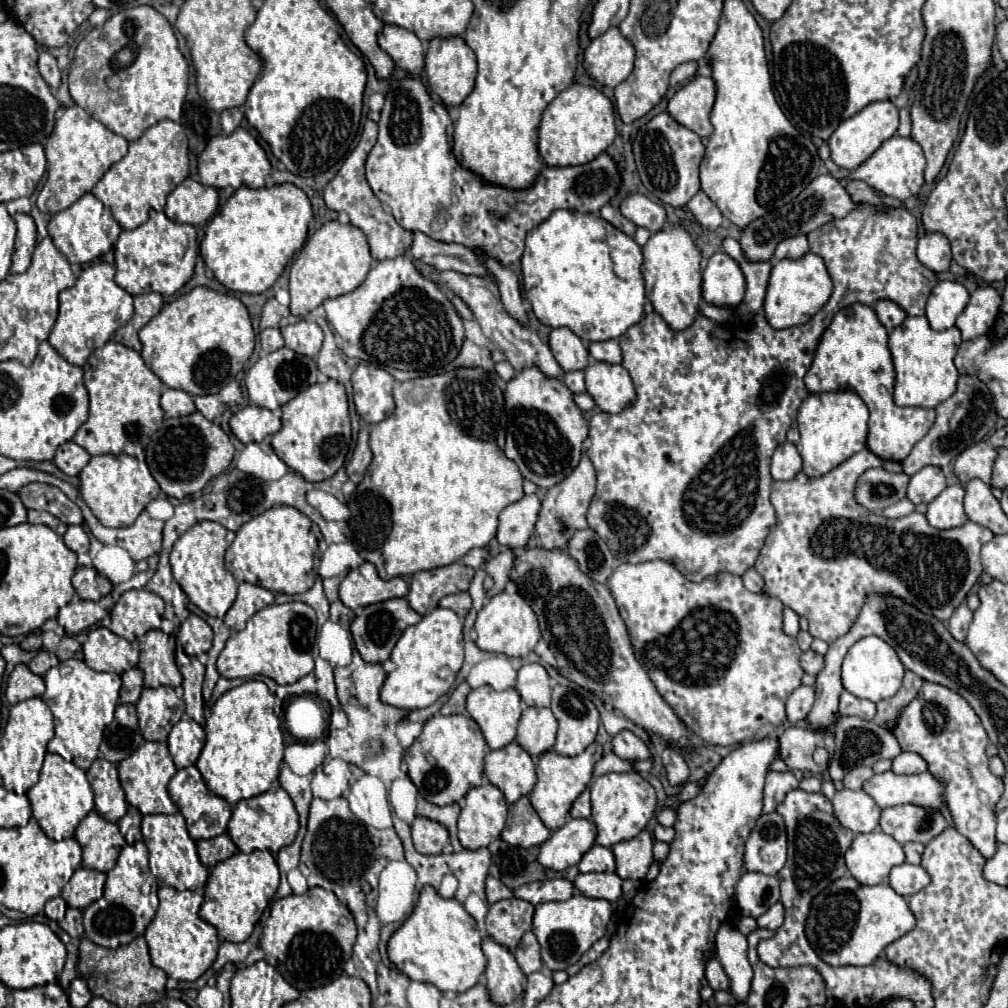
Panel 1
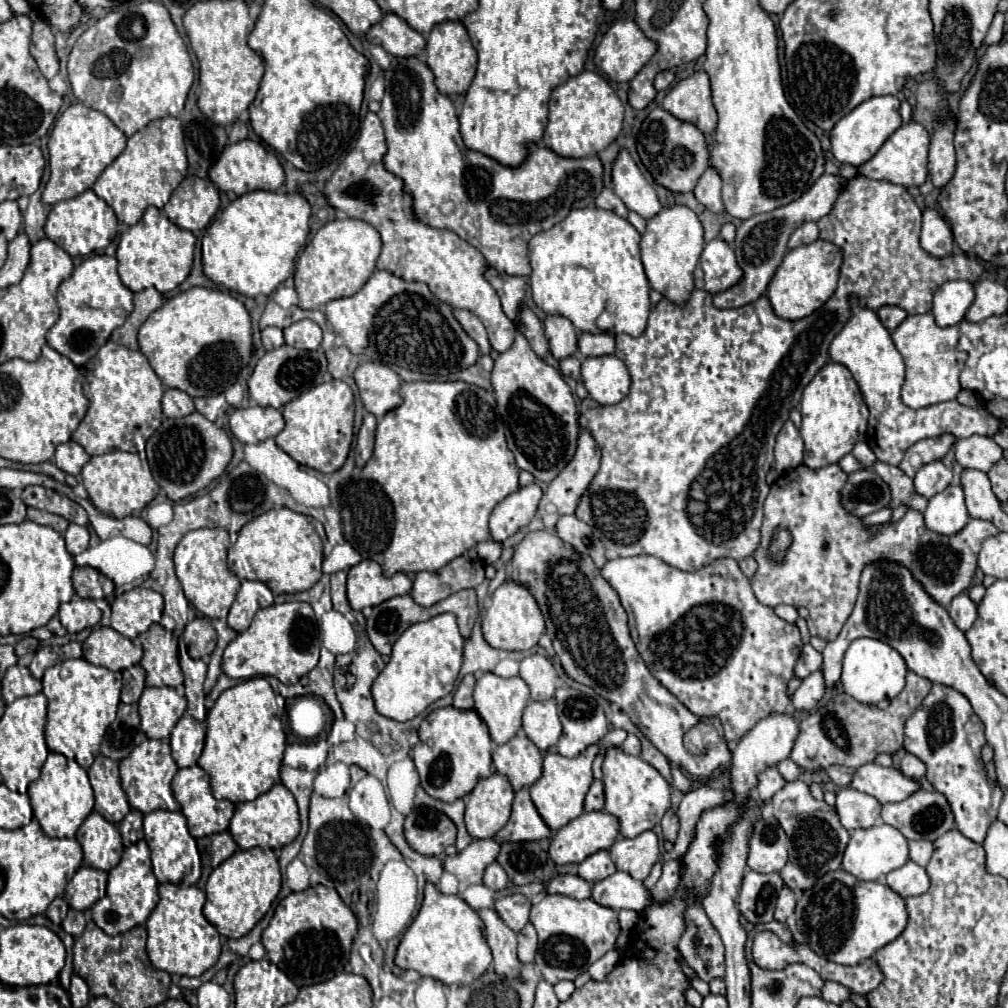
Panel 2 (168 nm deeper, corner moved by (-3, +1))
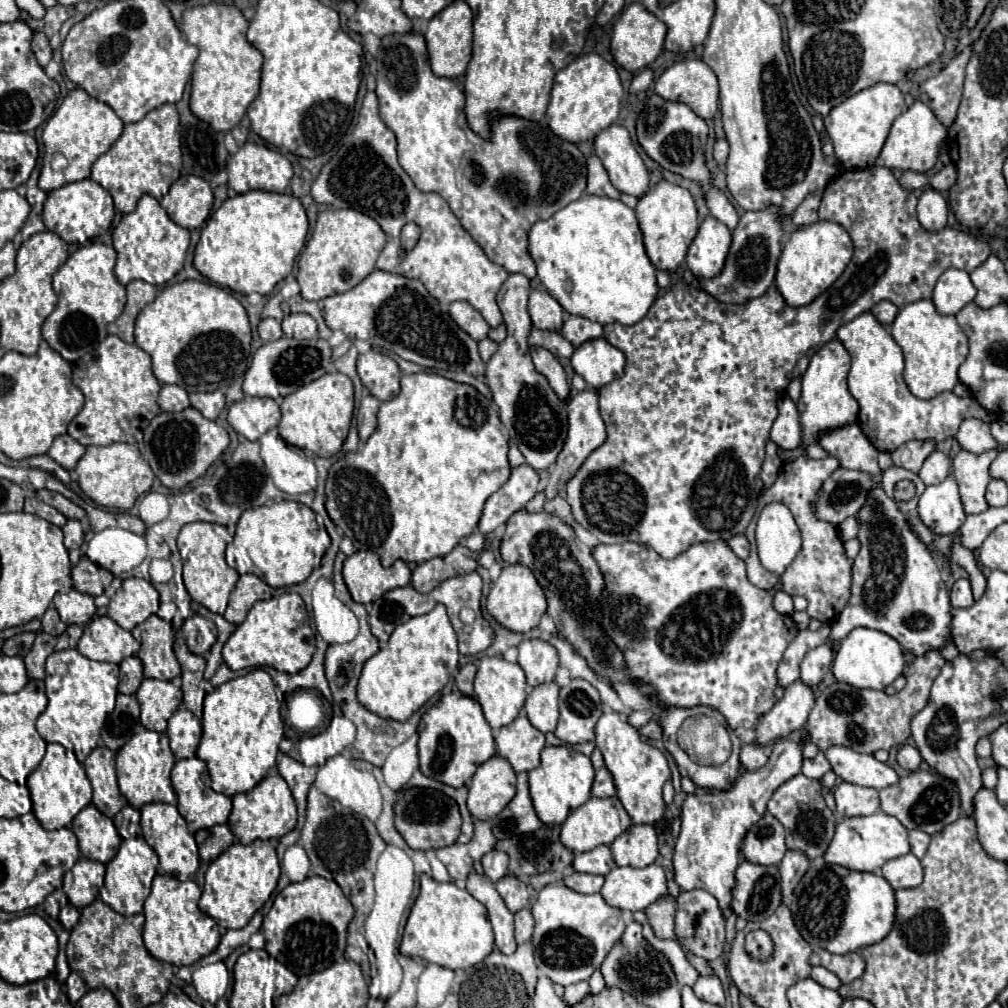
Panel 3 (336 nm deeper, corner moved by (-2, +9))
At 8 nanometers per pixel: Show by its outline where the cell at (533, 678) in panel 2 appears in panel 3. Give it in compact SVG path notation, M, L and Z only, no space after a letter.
M523 640L519 646L519 666L525 670L529 686L553 682L559 668L557 650L543 640Z

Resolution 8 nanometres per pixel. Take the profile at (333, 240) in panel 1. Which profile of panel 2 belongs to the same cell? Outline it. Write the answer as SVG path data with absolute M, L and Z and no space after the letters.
M344 218L326 222L308 242L296 264L294 280L300 298L298 306L304 310L316 310L330 300L356 294L376 270L380 248L382 248L380 234L364 220Z

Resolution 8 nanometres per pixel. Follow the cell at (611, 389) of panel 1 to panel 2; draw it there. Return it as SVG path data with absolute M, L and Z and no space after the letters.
M614 354L584 358L582 360L582 382L592 400L598 404L616 404L630 390L630 374L626 364Z

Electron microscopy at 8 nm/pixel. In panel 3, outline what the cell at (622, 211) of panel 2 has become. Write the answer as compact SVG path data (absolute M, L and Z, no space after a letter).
M597 156L587 158L587 194L595 196L607 196L607 198L619 198L619 190L613 188L601 160Z

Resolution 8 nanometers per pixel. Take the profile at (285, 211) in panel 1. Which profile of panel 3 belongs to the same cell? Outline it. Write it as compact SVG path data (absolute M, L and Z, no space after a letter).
M249 190L245 194L237 194L235 198L227 198L219 210L211 214L201 230L201 240L195 248L193 266L211 282L219 286L227 286L241 294L269 294L277 282L281 282L287 274L291 274L295 256L305 246L309 222L303 204L293 194L277 194L265 190Z

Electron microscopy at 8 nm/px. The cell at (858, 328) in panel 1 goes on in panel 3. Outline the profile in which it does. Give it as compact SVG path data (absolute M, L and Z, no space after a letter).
M863 312L837 330L837 340L851 356L849 392L859 402L859 426L877 450L893 452L909 440L935 440L953 438L965 418L993 422L993 414L981 408L977 400L959 398L953 392L941 392L933 400L915 398L903 382L903 356L901 348L883 324L871 314Z

